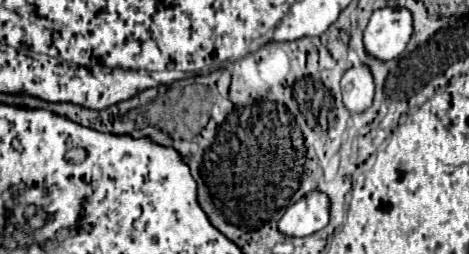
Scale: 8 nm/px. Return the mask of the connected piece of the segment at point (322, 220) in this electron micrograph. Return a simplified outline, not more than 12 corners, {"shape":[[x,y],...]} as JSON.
{"shape":[[310,191],[282,215],[278,229],[292,237],[320,231],[330,199]]}

